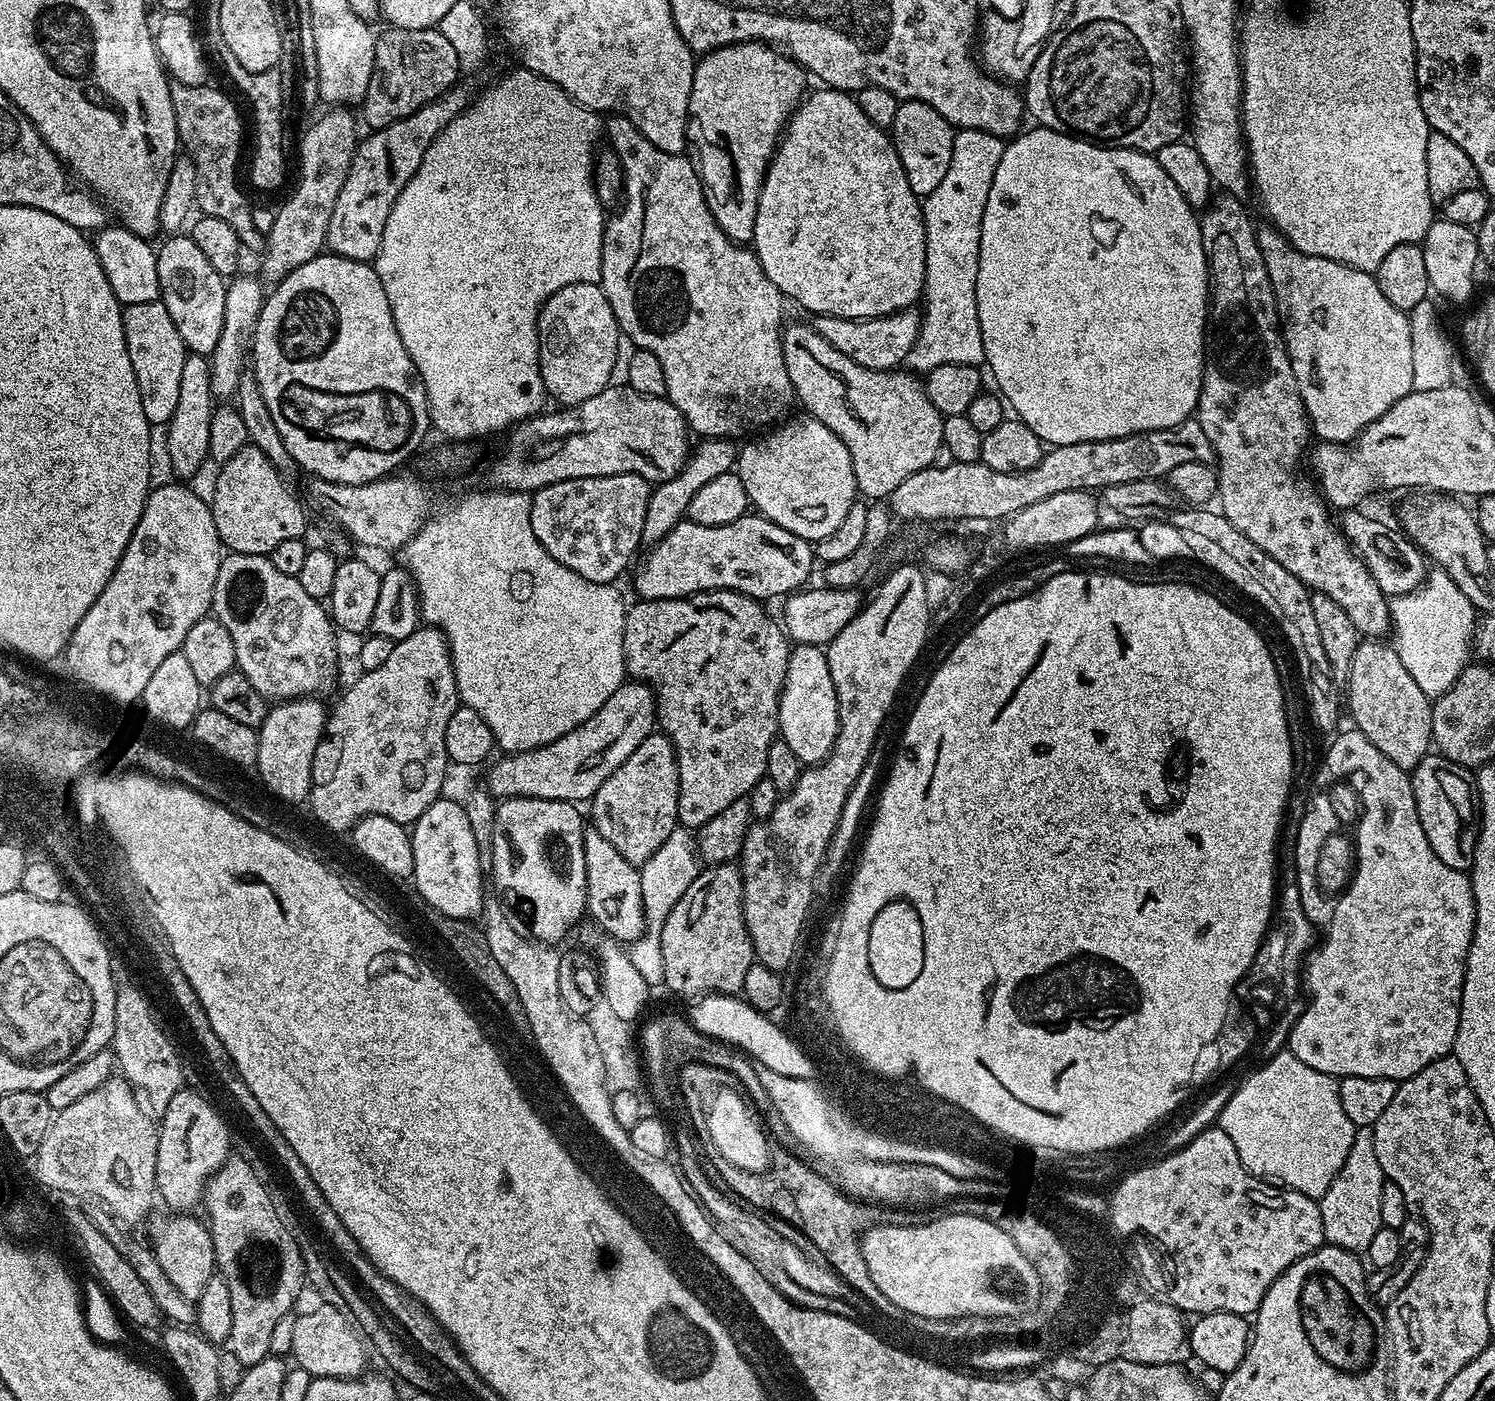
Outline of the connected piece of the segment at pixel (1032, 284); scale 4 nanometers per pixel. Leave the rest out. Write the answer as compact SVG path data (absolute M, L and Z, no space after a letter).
M1032 126L1032 129L1021 131L1005 147L1002 162L998 162L998 170L994 170L994 182L990 182L990 194L986 198L986 210L982 214L980 223L982 238L980 239L980 253L978 254L978 282L976 283L976 301L978 302L978 326L982 326L982 346L984 347L984 364L992 371L996 379L999 395L1006 401L1007 407L1012 408L1015 415L1038 434L1038 438L1045 445L1073 444L1074 442L1094 442L1095 440L1109 440L1133 436L1139 432L1162 430L1170 426L1178 426L1178 422L1189 419L1195 413L1196 404L1200 401L1200 391L1204 381L1204 345L1206 343L1206 329L1210 315L1210 293L1208 290L1208 255L1202 246L1202 234L1197 213L1182 198L1178 186L1170 179L1170 174L1158 166L1155 155L1139 152L1133 148L1109 148L1103 144L1093 144L1091 140L1081 140L1078 136L1067 136L1049 128Z

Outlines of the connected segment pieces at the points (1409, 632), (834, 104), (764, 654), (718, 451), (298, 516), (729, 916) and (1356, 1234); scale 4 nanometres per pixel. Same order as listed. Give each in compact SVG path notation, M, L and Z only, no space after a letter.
M1433 567L1424 578L1424 583L1414 589L1410 594L1391 597L1390 607L1392 609L1391 631L1396 632L1394 647L1398 658L1402 658L1402 666L1410 670L1410 678L1422 686L1422 694L1430 698L1435 698L1446 694L1450 686L1462 674L1462 670L1470 663L1470 649L1474 644L1474 633L1478 623L1478 613L1476 607L1458 590L1454 578L1446 574L1440 567Z
M827 86L817 89L817 92L809 91L789 117L788 127L776 146L772 161L768 163L768 173L764 175L764 185L758 198L751 247L762 270L766 270L766 278L770 278L770 282L774 282L774 286L778 286L778 290L791 303L793 300L794 303L801 304L806 311L812 312L813 317L837 316L851 320L869 320L913 307L921 299L926 278L926 230L921 197L916 196L914 190L910 190L910 182L906 182L906 170L902 170L902 162L898 158L898 150L892 145L891 135L885 129L874 126L874 122L870 122L870 118L862 114L855 95Z
M696 592L692 596L683 596L673 600L637 599L636 605L629 607L624 613L624 670L633 681L648 685L656 696L656 719L659 731L667 736L676 751L678 766L678 814L677 821L685 829L698 830L714 814L722 814L730 802L745 799L752 787L766 775L766 754L770 754L770 746L778 739L780 723L778 722L778 702L782 694L782 686L786 678L786 666L790 641L781 625L768 617L763 603L741 592Z
M704 438L699 443L697 448L695 445L691 449L688 461L684 463L683 470L677 476L659 481L649 491L646 502L646 522L642 526L640 539L641 545L657 544L666 534L670 534L670 530L674 530L674 526L678 526L680 521L687 517L690 498L694 498L694 494L698 494L698 490L702 490L706 482L718 478L718 474L726 474L737 467L738 448L737 445L732 445L735 443L731 439Z
M245 444L234 458L219 465L216 489L210 495L214 526L228 552L268 556L282 542L301 538L308 528L308 516L296 496L284 485L285 477L266 458L261 448Z
M735 863L717 864L701 870L694 882L686 886L686 894L678 898L674 910L670 910L660 931L660 941L664 971L663 987L669 988L674 995L699 998L709 993L720 993L724 996L743 993L746 970L750 970L754 962L754 953L744 921L744 883L740 877L739 867Z
M1357 1128L1356 1137L1350 1146L1350 1154L1346 1154L1346 1162L1342 1162L1342 1170L1338 1170L1334 1182L1330 1182L1330 1190L1326 1190L1326 1194L1321 1196L1318 1201L1320 1213L1322 1214L1324 1239L1327 1243L1338 1246L1347 1252L1357 1254L1367 1253L1374 1234L1378 1234L1378 1230L1382 1227L1382 1186L1384 1185L1385 1179L1386 1177L1382 1166L1378 1166L1378 1153L1374 1150L1372 1129Z

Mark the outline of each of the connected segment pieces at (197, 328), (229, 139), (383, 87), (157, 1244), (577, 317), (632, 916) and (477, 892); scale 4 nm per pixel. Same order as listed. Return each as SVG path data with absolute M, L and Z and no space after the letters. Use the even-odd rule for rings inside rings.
M172 234L164 245L159 245L156 253L158 262L158 282L160 283L161 304L166 306L170 319L182 334L182 342L189 353L211 357L218 338L222 338L222 322L226 314L225 277L202 254L202 250L193 242L191 235Z
M173 79L168 84L181 145L196 168L195 205L203 215L222 218L233 226L234 232L239 236L241 247L260 256L267 248L267 235L255 229L252 202L249 202L236 182L244 124L233 100L213 86L186 86Z
M389 27L376 37L374 70L362 101L364 120L369 129L385 128L432 104L461 79L462 66L454 46L442 38L439 27L426 30L402 30Z
M164 1214L156 1221L153 1219L152 1240L150 1247L156 1256L158 1266L166 1278L177 1288L186 1299L193 1302L199 1300L206 1282L216 1272L216 1255L214 1254L214 1242L208 1233L207 1223L195 1220L192 1214Z
M574 282L550 294L550 298L540 308L538 334L540 335L540 373L544 391L551 399L553 396L557 400L557 405L581 404L586 402L586 398L594 398L594 394L598 394L613 383L612 371L616 368L616 355L620 352L622 333L620 323L614 318L614 310L610 310L610 302L599 284Z
M591 826L584 830L584 853L586 854L586 894L589 917L596 919L596 924L605 932L604 936L630 946L644 935L644 903L642 902L642 882L637 865L626 862L614 845L602 838L598 830Z
M447 798L435 800L415 824L411 825L414 870L411 879L421 899L441 911L444 916L475 921L483 913L486 893L486 876L482 871L478 842L470 830L463 803Z

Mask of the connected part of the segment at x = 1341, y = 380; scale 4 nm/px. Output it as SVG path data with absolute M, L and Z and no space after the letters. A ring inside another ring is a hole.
M1261 227L1257 231L1256 241L1262 250L1262 258L1266 262L1266 270L1272 283L1272 293L1276 299L1276 310L1280 317L1280 326L1284 334L1284 348L1288 351L1290 366L1294 370L1296 385L1302 394L1304 414L1308 418L1311 431L1315 435L1317 432L1320 435L1319 439L1323 443L1348 444L1355 440L1356 435L1370 422L1382 418L1382 414L1386 414L1386 410L1390 410L1390 406L1394 406L1394 402L1398 402L1404 396L1408 395L1409 392L1413 391L1414 361L1412 356L1414 355L1414 350L1410 342L1410 322L1405 313L1400 312L1394 306L1390 306L1390 302L1386 302L1386 294L1382 294L1382 290L1378 290L1378 282L1373 273L1351 268L1349 264L1334 262L1330 258L1318 258L1310 254L1302 254L1276 227L1267 227Z

